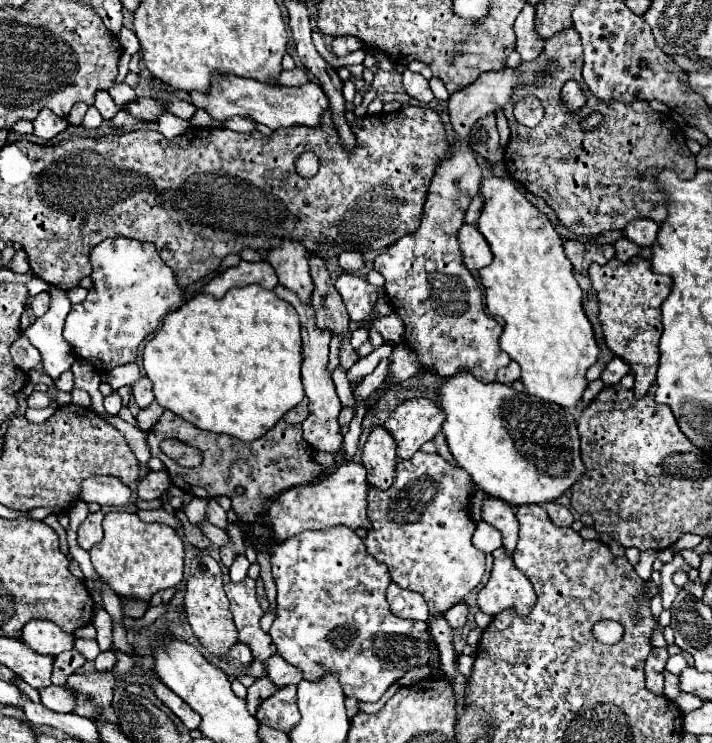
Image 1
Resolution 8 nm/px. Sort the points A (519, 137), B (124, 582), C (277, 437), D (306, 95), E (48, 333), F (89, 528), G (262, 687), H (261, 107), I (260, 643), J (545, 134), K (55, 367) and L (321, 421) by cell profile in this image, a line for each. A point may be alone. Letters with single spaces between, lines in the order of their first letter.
A J
B
C
D H
E K
F
G
I
L

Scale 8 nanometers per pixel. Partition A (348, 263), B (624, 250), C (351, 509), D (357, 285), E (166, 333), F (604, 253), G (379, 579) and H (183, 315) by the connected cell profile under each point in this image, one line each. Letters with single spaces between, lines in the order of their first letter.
A
B
C
D
E H
F
G

